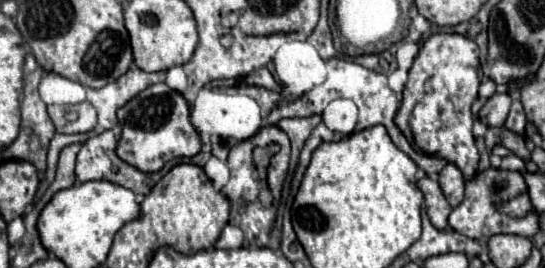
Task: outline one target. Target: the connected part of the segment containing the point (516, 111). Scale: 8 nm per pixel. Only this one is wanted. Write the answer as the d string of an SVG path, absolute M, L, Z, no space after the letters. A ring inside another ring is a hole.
M514 100L506 120L506 128L513 133L521 135L524 139L527 139L525 134L526 122L526 115L521 102Z

